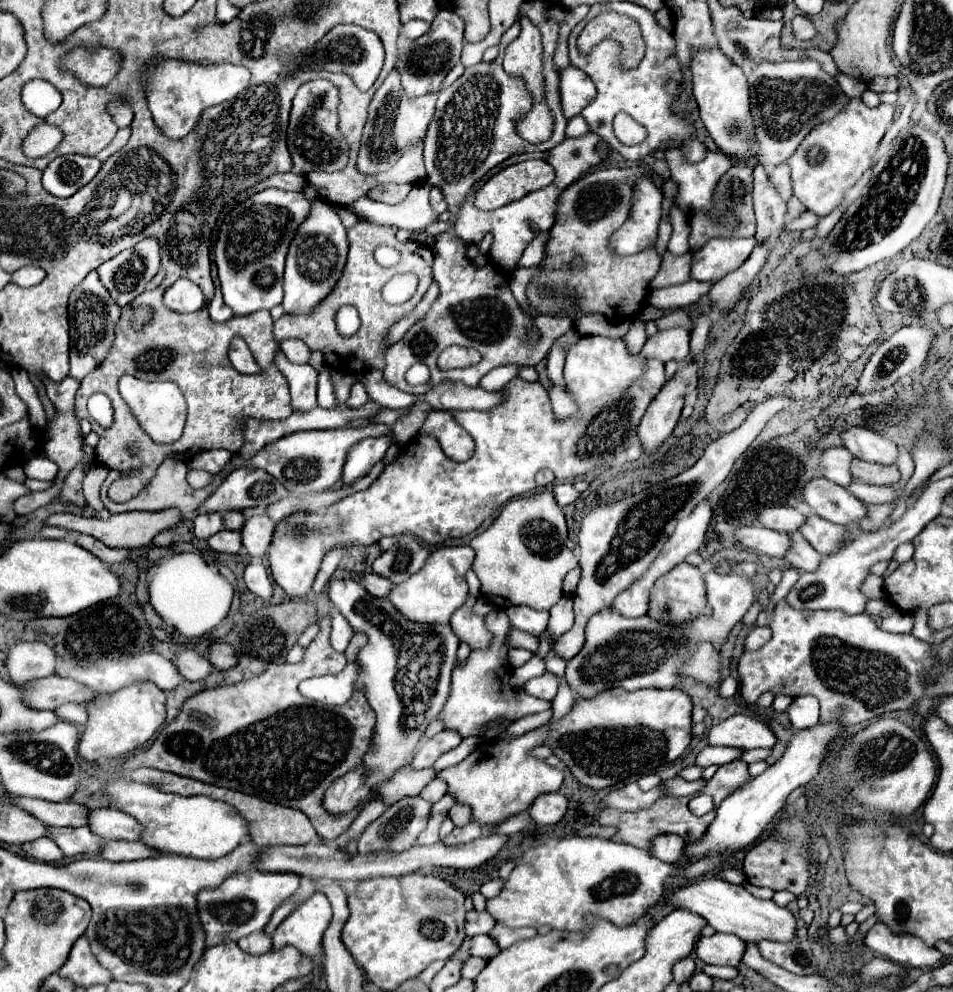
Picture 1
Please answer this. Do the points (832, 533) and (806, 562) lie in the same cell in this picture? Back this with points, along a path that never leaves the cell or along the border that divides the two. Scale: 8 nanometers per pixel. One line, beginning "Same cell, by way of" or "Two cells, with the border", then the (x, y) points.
Two cells, with the border (799, 531), (802, 533), (802, 536), (804, 536), (804, 538), (821, 554), (822, 558)

